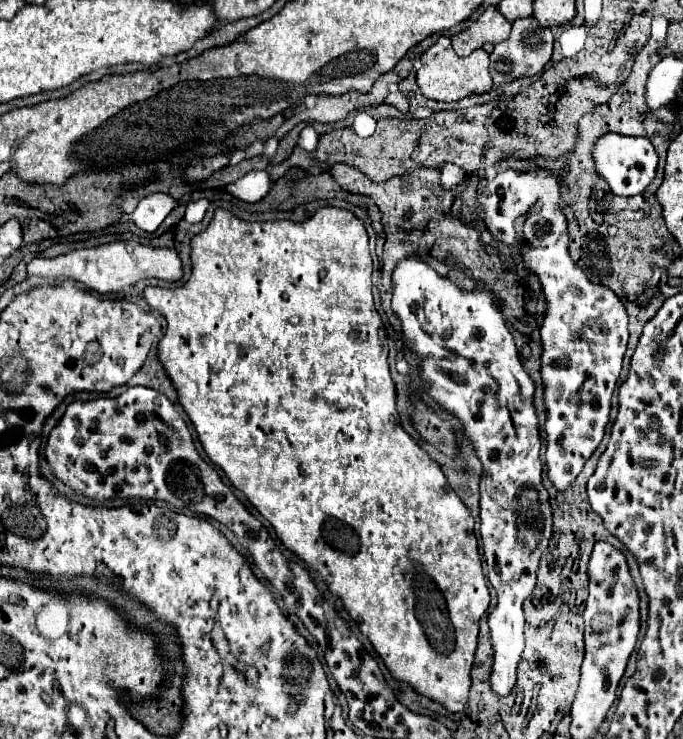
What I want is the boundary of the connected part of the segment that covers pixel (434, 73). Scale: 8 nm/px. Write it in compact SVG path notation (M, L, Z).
M439 37L435 45L431 45L421 55L421 67L417 69L417 85L427 99L433 101L459 101L473 93L487 93L493 87L493 79L489 75L489 55L483 49L475 49L469 57L459 57L449 37Z

